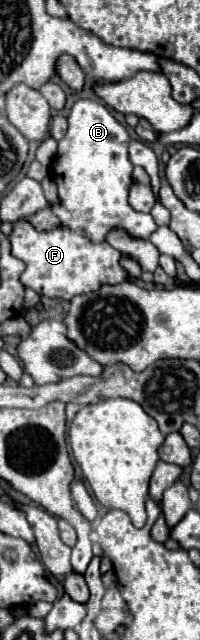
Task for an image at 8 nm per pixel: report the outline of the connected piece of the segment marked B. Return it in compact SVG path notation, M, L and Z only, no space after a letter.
M78 100L68 116L68 130L64 138L58 142L58 152L50 164L50 176L58 184L60 204L70 212L82 216L82 232L92 242L102 242L104 234L112 226L124 228L128 234L138 238L148 238L156 230L156 222L150 214L142 214L130 208L128 190L132 186L132 164L128 160L128 142L130 136L126 128L110 114L110 110L94 100Z

